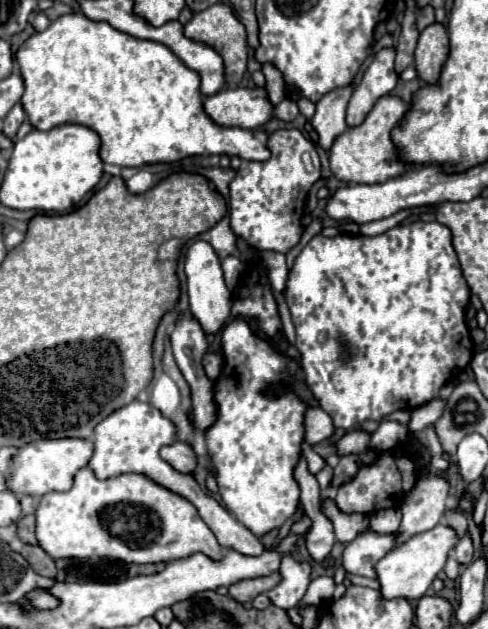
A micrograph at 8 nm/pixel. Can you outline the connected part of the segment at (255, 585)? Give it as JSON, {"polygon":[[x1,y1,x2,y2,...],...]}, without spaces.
{"polygon":[[275,572,273,576,267,576,267,578,253,578,253,580,241,580,237,584,231,584,229,586,229,594,233,600,245,604,245,602,251,602,257,594,261,592,269,592,273,586,277,586,281,580,281,574]]}

